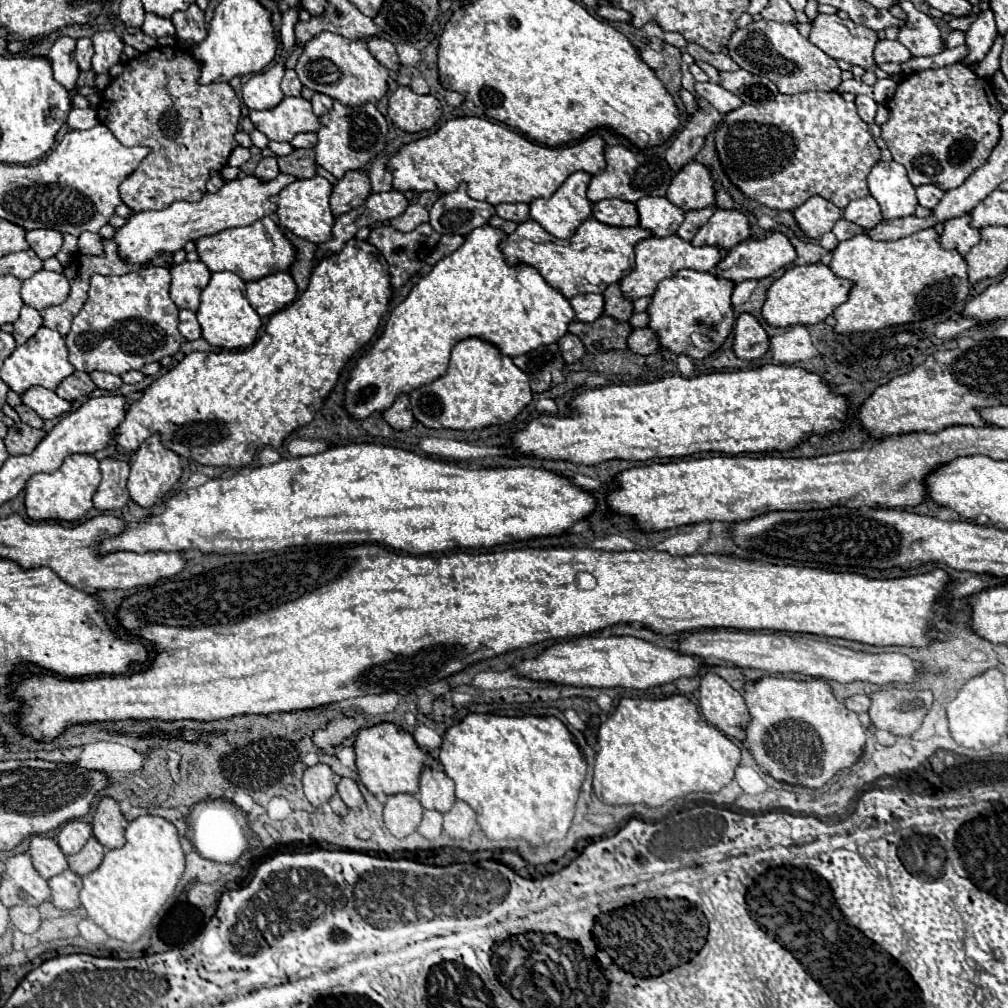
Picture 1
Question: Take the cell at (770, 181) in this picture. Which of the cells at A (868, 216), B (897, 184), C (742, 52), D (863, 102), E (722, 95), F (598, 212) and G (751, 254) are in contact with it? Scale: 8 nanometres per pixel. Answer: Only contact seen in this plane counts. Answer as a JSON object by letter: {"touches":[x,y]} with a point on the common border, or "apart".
{"A":{"touches":[853,199]},"B":{"touches":[867,176]},"C":{"touches":[807,91]},"D":{"touches":[859,114]},"E":{"touches":[732,110]},"F":"apart","G":"apart"}

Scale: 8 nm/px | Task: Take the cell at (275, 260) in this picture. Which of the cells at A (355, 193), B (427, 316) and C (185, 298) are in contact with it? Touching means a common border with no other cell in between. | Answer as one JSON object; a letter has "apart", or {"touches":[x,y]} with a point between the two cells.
{"A":"apart","B":"apart","C":{"touches":[205,265]}}

